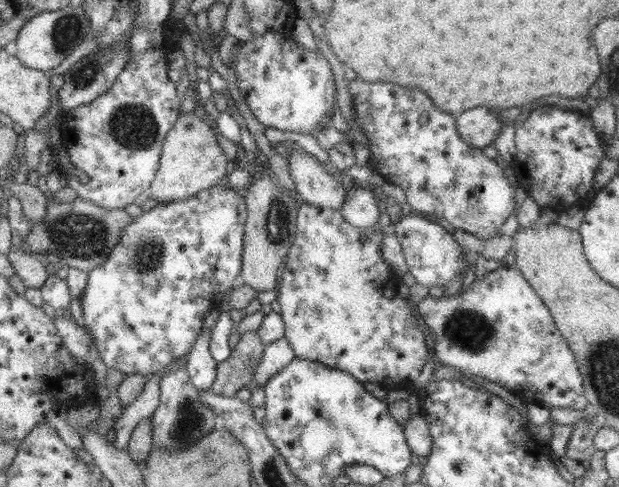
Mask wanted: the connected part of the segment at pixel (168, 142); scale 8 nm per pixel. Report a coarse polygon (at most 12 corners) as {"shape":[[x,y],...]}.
{"shape":[[181,113],[150,196],[189,199],[224,183],[229,159],[209,124]]}

